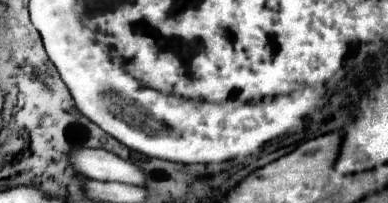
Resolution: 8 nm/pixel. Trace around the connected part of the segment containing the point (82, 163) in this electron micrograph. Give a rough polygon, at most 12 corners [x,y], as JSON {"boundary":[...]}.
{"boundary":[[83,148],[75,170],[99,182],[145,186],[145,172],[107,150]]}

